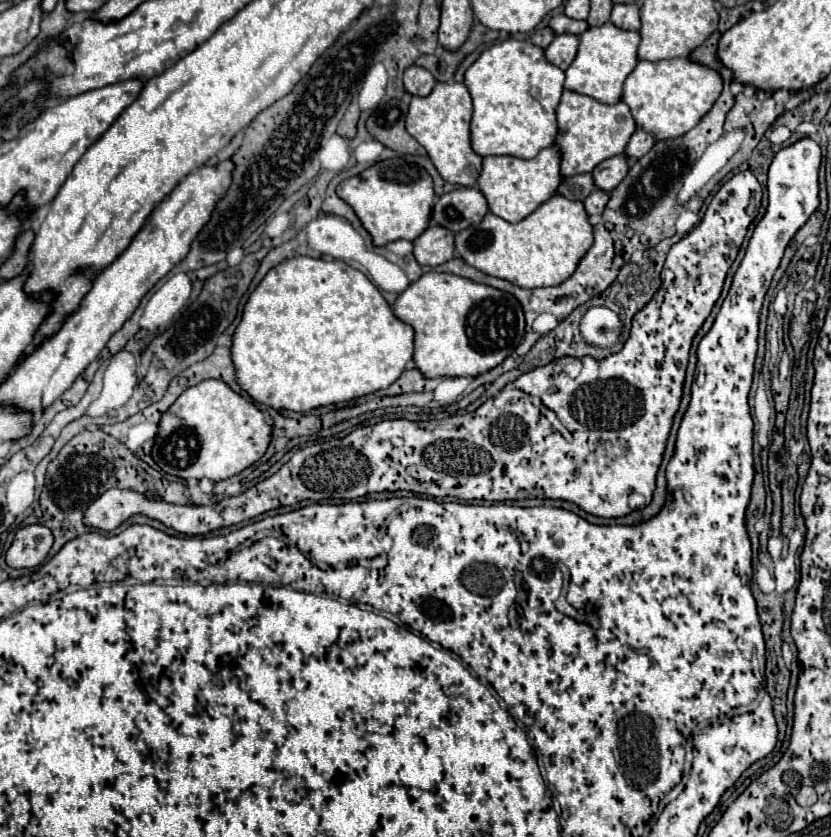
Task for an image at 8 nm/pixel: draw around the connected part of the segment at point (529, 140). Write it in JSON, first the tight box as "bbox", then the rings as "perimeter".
{"bbox":[465,38,565,158],"perimeter":[[[509,38],[485,50],[465,72],[465,86],[469,88],[473,98],[473,120],[471,120],[473,150],[479,156],[509,154],[517,158],[535,158],[543,148],[553,146],[559,134],[557,106],[565,90],[563,82],[565,82],[565,72],[559,66],[551,64],[545,58],[545,50],[537,48],[529,40]]]}

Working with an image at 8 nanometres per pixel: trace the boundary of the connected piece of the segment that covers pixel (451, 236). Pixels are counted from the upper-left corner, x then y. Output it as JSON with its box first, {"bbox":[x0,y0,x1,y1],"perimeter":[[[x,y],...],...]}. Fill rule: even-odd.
{"bbox":[413,224,455,266],"perimeter":[[[431,224],[417,240],[413,240],[413,254],[421,266],[439,266],[455,256],[455,232]]]}

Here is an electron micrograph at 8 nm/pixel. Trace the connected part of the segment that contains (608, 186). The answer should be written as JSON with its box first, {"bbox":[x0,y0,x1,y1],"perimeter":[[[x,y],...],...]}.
{"bbox":[593,154,629,192],"perimeter":[[[619,154],[619,156],[613,156],[605,162],[601,162],[593,170],[593,178],[595,178],[597,188],[611,192],[627,176],[627,172],[629,172],[629,158],[625,154]]]}

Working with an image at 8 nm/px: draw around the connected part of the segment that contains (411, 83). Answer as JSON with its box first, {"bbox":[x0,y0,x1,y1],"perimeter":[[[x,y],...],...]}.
{"bbox":[403,66,435,96],"perimeter":[[[409,66],[405,70],[405,76],[403,76],[403,82],[405,82],[405,90],[411,94],[411,96],[429,96],[431,90],[435,88],[435,78],[429,70],[421,68],[421,66]]]}

